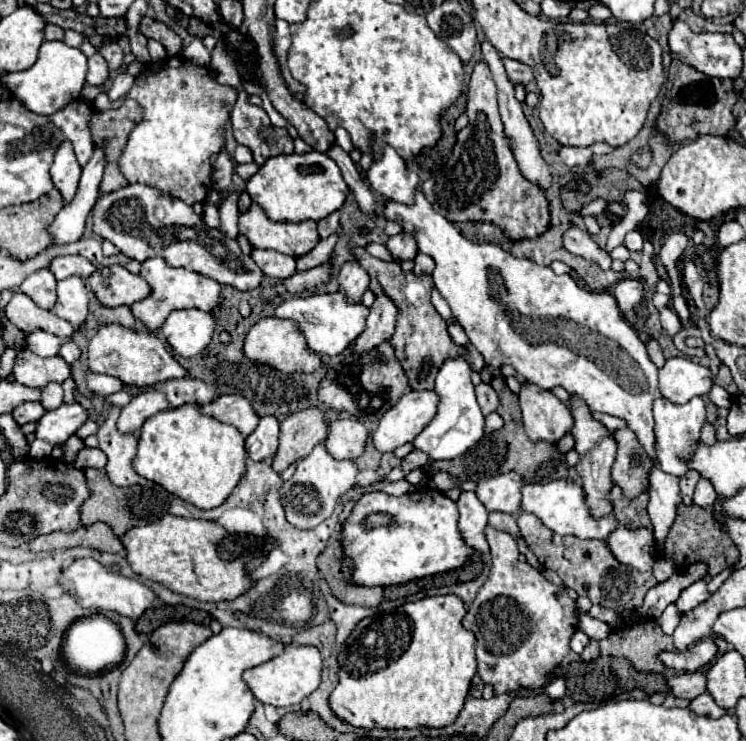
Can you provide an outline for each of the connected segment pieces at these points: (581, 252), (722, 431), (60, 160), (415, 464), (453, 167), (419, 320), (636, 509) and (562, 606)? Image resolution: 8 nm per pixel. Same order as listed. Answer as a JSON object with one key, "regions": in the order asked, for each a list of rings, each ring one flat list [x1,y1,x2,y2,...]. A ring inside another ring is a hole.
{"regions":[[[570,228,564,234,564,248,576,256,582,256,594,264,598,264,602,270,610,270,612,258,610,254,600,248,586,232,582,232,580,228]],[[718,408,718,420,716,420,716,438,722,440,730,440,730,434,726,430,726,418,724,418,724,408]],[[64,140,54,154,50,176,52,176,54,186,60,190,60,194,64,196,66,202,70,202,70,198,74,198,74,194,76,194,80,172,82,172,82,166,76,160,74,148,68,140]],[[414,450,414,452,410,452,410,454,402,460,400,468,404,470,404,474,408,474,408,472,412,472,412,470,416,470,416,468,422,468,426,462,430,462,430,460,426,458,426,454,418,454,418,450]],[[484,62,474,66,466,114,470,122,456,134,452,158,444,164,442,172,422,184,426,200,450,222,492,222,514,242,538,238,548,228,550,202,546,192,526,180,518,168,498,112,496,84]],[[356,246,354,248,354,258,358,260,358,264,368,272,370,276,370,290,374,292,374,296,380,296,382,290,386,296,392,298,392,302,398,308,398,318,396,318,396,332,390,338,390,344,396,352,398,362,404,368,404,374,408,378,408,386,410,390,432,390,434,388,434,378,440,370,440,366,444,364,444,360,448,358,458,358,464,356,468,358,468,362,472,364,476,350,474,346,468,346,466,350,462,350,448,334,448,326,442,320,442,316,434,310,432,302,430,302,430,292,434,288,432,276,416,276,412,272,404,274,400,270,398,262,384,262,378,260,374,256,370,256,364,248]],[[614,486,610,492,610,500,614,504,614,514,620,526,636,530,640,526,652,530,652,522,648,518,646,512,646,502,644,502,644,494,638,496,634,502,626,502,626,496,622,494,620,486]],[[492,526,486,528,486,538,490,544,492,566,488,580,480,586,474,602,468,606,468,612,462,620,464,628,472,630,476,636,476,660,478,676,484,684,494,688,494,694,516,692,520,688,542,688,552,680,554,670,570,652,570,638,578,630,578,610,576,602,566,594,564,588,548,582,540,570,532,568,528,562,520,562,516,540]]]}

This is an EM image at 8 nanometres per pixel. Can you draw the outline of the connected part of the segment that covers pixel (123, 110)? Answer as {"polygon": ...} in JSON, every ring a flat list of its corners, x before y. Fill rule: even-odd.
{"polygon":[[126,98,118,110,92,112,90,116,90,134,96,148,104,148,106,166,104,178,100,182,100,190,104,194,124,188,128,182,122,178,118,170,118,158,122,148,126,146,126,138,130,130,142,120,142,108,132,98]]}

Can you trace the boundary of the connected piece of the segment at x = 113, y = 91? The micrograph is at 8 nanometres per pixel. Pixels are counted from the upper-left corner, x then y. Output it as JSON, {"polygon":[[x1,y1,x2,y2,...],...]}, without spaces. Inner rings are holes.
{"polygon":[[122,72,114,78,110,90,108,90,108,98,110,100,118,100,118,98,126,98,128,96,128,90,134,86,134,76]]}

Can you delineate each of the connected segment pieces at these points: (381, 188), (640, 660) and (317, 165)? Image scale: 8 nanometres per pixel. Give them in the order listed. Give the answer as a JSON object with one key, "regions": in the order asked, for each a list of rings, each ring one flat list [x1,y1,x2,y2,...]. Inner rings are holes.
{"regions":[[[386,146,378,160,372,160,370,168,366,170,366,178,378,194,410,204,414,202,414,190,418,188,418,176,410,172,404,164,404,160,396,154,392,146]],[[654,620,618,628,608,638,600,640,600,654,602,656,626,658,638,672,654,672,654,674,664,674,666,676,670,670,666,666,662,666,662,662,656,660,656,654,660,650,672,650,672,636,666,636]],[[312,150,308,154,278,154,268,158,258,166,258,172,246,180,246,192,252,202,262,206,272,222,318,222,340,210,348,196,348,186,336,162,330,156]]]}

